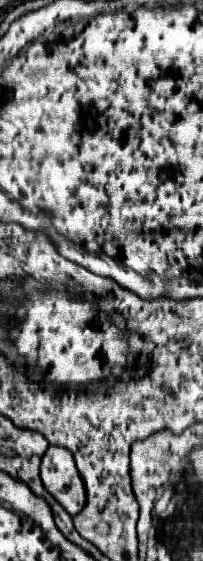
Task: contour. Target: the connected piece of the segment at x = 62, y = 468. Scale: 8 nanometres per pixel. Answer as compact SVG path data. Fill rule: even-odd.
M57 445L47 449L41 463L41 481L65 509L71 509L71 515L85 507L85 485L69 449Z

